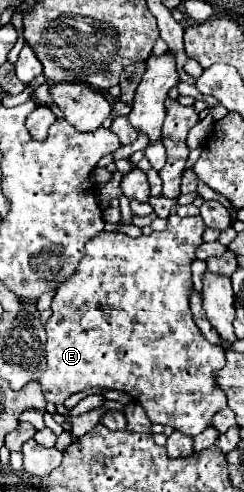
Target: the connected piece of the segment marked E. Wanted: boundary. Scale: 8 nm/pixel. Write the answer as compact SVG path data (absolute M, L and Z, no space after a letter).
M169 216L163 232L129 238L123 232L103 230L87 242L85 258L75 274L57 288L51 304L53 314L45 324L47 370L39 382L47 402L59 406L75 392L113 388L135 398L153 424L169 424L187 436L197 436L209 428L213 414L227 406L227 398L215 382L215 370L225 366L225 350L205 340L189 310L189 290L193 290L191 262L203 244L205 228L199 216Z

